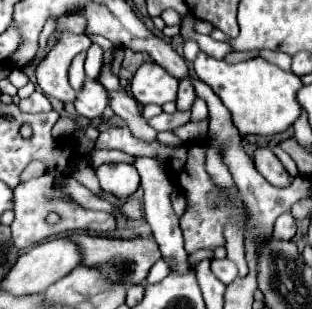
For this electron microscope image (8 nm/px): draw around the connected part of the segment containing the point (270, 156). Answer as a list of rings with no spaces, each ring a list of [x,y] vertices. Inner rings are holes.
[[[260,147],[254,151],[254,167],[256,171],[272,185],[276,187],[284,187],[290,185],[292,179],[286,175],[284,165],[280,163],[280,159],[272,153],[270,147]]]

